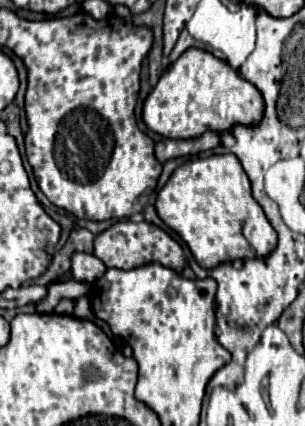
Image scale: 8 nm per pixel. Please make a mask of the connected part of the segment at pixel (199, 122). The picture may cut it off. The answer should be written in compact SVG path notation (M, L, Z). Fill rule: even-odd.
M189 48L161 74L159 82L153 86L153 90L143 102L141 116L149 130L165 138L197 138L205 130L213 130L221 134L223 130L231 130L237 124L257 124L261 120L263 106L265 104L259 90L247 80L243 80L227 62L215 58L211 52Z

